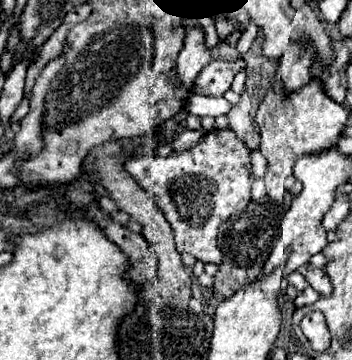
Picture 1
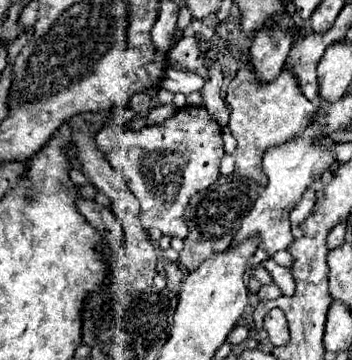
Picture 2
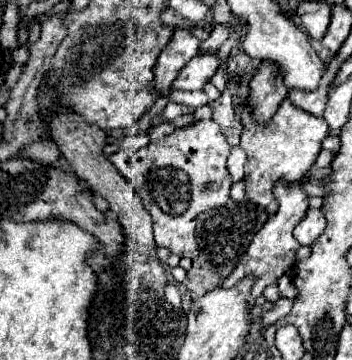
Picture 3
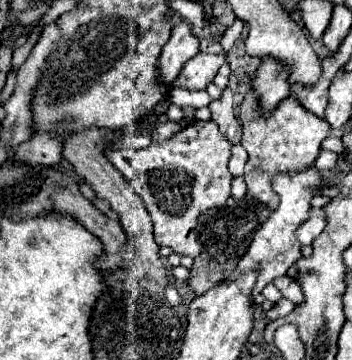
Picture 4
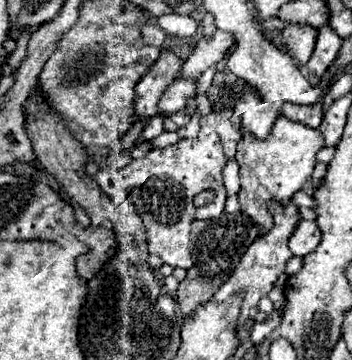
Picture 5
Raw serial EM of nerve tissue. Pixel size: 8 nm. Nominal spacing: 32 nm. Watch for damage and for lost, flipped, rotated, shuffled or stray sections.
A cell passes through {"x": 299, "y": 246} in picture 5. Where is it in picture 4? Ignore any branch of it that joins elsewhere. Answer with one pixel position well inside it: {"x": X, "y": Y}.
{"x": 312, "y": 229}

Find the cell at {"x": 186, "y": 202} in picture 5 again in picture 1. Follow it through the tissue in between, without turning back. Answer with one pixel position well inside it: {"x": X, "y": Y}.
{"x": 177, "y": 184}

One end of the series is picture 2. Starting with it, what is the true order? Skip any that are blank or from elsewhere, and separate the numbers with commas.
2, 1, 4, 3, 5

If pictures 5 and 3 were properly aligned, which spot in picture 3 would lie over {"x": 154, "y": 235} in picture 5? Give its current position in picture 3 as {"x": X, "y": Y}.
{"x": 159, "y": 226}

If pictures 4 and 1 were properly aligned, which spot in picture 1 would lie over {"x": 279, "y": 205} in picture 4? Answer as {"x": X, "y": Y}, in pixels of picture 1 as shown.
{"x": 301, "y": 194}

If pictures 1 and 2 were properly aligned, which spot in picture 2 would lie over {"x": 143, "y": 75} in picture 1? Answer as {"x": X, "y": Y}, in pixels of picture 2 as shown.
{"x": 115, "y": 49}

